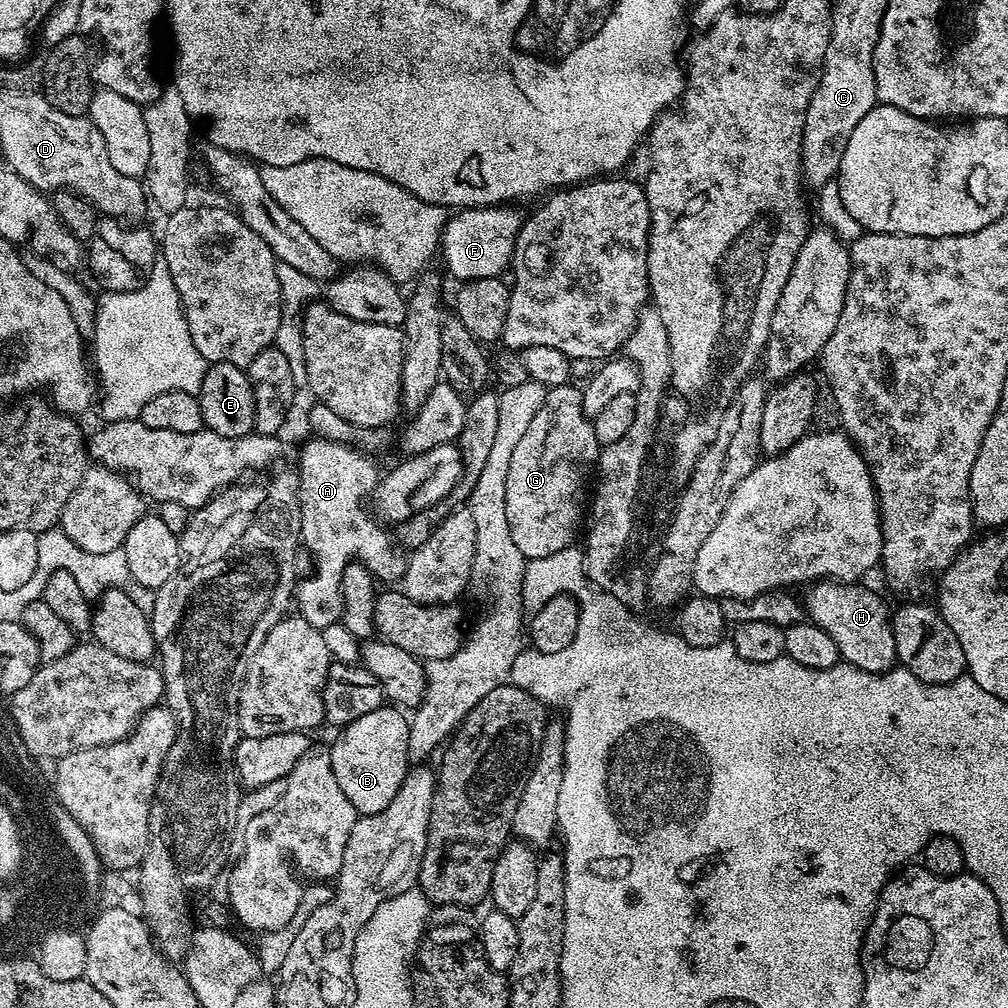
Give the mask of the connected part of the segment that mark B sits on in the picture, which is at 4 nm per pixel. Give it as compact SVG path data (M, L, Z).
M385 706L362 714L362 718L339 729L337 736L340 737L331 741L330 762L334 766L334 778L338 778L342 794L350 798L350 806L354 806L360 816L386 810L394 794L398 794L410 767L408 722L409 717L399 707Z

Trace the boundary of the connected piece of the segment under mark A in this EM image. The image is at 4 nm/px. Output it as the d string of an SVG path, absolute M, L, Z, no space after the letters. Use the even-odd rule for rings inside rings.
M312 438L309 439L309 441L309 444L305 446L300 454L300 468L298 467L298 475L300 478L300 538L306 552L308 548L309 554L312 555L312 573L310 573L305 580L303 577L303 579L299 581L298 587L294 592L294 608L299 616L306 618L306 622L310 622L310 626L314 626L321 630L328 630L328 627L330 627L332 623L335 625L340 618L342 608L342 574L346 570L348 564L353 562L363 564L364 569L377 581L396 580L396 582L400 582L403 581L404 578L404 565L406 560L403 555L400 557L401 549L394 543L393 533L391 536L391 534L387 532L389 529L385 527L385 525L366 507L366 501L371 497L373 490L376 489L376 483L379 482L382 475L382 469L372 461L375 459L373 459L369 453L361 452L359 448L350 448L343 444L339 444L338 442L330 442L329 440L321 440L319 438Z

